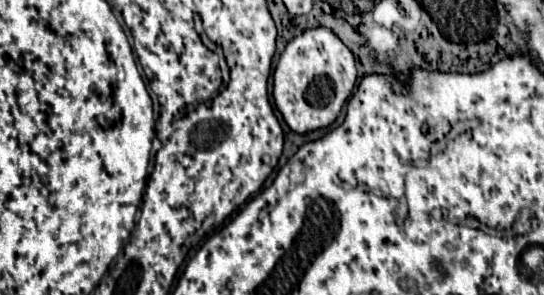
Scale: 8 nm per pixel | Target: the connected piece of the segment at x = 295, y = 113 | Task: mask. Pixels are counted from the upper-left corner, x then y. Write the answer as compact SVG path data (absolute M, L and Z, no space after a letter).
M322 27L306 29L294 37L278 59L274 71L274 103L288 127L308 133L328 127L352 96L356 83L356 63L352 51L334 35L334 45L322 45Z

